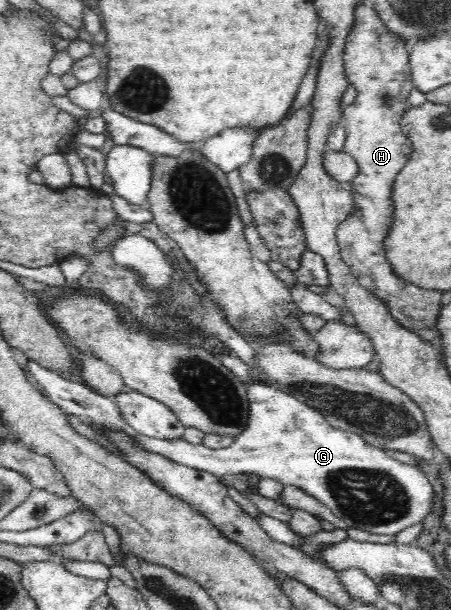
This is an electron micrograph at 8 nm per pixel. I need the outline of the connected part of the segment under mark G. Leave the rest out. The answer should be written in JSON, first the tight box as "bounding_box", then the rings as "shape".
{"bounding_box":[129,380,434,534],"shape":[[[256,380],[246,386],[250,416],[246,428],[234,439],[234,444],[226,448],[212,449],[202,443],[192,444],[182,437],[172,440],[147,437],[136,432],[136,429],[129,430],[129,436],[142,450],[161,454],[180,465],[204,470],[217,477],[226,474],[258,474],[261,478],[272,478],[283,485],[295,486],[317,498],[344,520],[348,528],[368,530],[372,534],[396,534],[413,524],[422,523],[423,518],[430,513],[434,504],[434,490],[420,468],[403,464],[386,455],[384,449],[366,442],[358,433],[334,428],[317,410],[290,394]]]}

